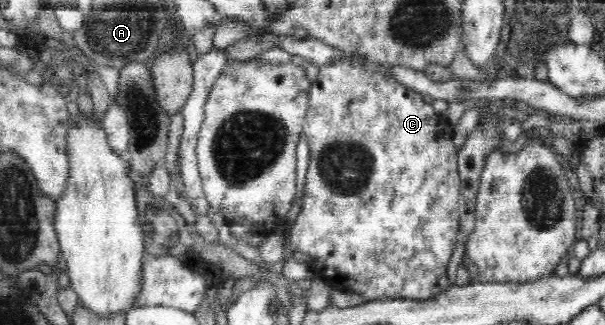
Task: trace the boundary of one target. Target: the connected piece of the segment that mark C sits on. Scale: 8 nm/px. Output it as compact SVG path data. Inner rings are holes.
M350 55L346 59L333 60L332 63L326 63L319 67L319 74L316 81L312 82L309 91L309 103L307 109L307 115L305 122L303 123L303 135L305 135L304 141L309 147L310 156L310 169L308 169L308 175L306 175L306 189L303 191L303 197L301 199L302 206L293 226L289 231L289 243L292 245L293 249L300 251L302 253L308 253L310 260L309 266L313 273L316 275L321 275L323 280L332 287L334 290L344 290L351 291L352 293L357 293L361 295L366 301L372 299L413 299L413 300L427 300L430 298L435 298L438 294L442 294L443 291L448 289L448 276L446 271L448 271L448 261L452 257L452 251L456 247L457 235L459 232L459 213L458 213L458 200L460 197L460 186L461 179L459 176L458 166L457 166L457 150L453 142L453 135L444 135L444 131L448 129L442 129L440 125L440 117L434 113L432 109L432 103L424 102L421 93L414 91L410 87L406 87L404 84L399 83L395 76L390 74L390 68L384 66L383 64L375 63L374 60L365 60L363 57L358 57L357 55Z

